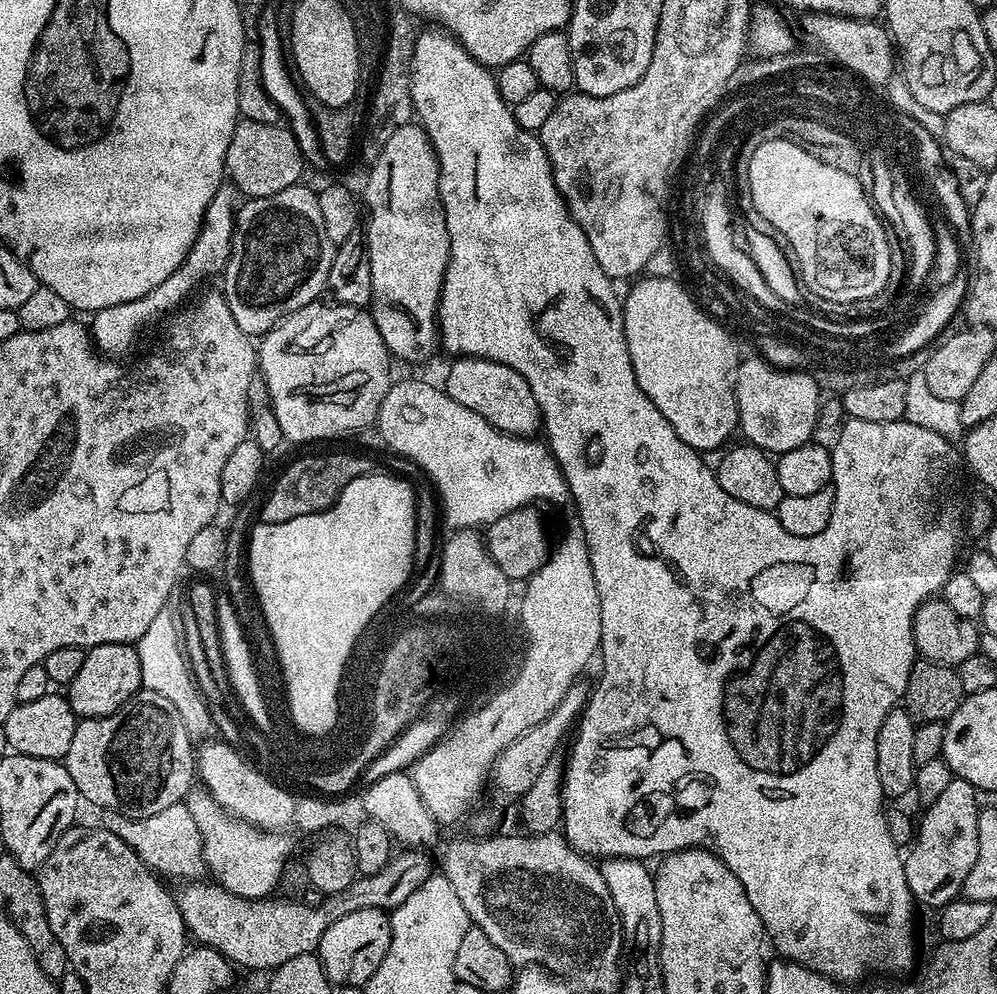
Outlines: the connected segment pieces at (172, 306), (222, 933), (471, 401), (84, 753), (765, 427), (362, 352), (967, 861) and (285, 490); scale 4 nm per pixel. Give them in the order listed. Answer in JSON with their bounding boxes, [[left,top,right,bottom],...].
[[90,186,237,358],[175,850,434,970],[442,356,541,438],[62,690,197,818],[736,355,822,454],[258,302,390,444],[904,779,981,910],[258,452,386,522]]

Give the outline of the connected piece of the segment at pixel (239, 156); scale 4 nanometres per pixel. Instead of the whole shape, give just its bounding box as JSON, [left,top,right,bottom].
[224,119,306,200]

